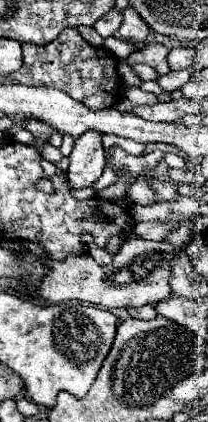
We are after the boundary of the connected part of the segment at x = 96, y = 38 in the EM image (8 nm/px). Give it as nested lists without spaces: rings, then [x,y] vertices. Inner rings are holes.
[[[79,26],[77,28],[79,30],[79,34],[89,42],[89,44],[93,44],[93,46],[103,46],[103,38],[95,32],[95,28],[89,28],[89,26]]]

